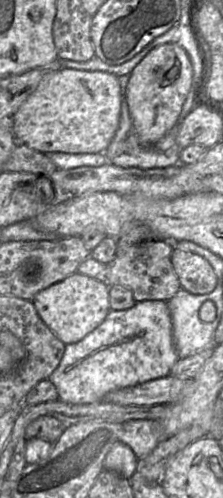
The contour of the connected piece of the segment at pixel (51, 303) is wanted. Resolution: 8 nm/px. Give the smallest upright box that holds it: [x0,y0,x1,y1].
[32,272,109,345]

